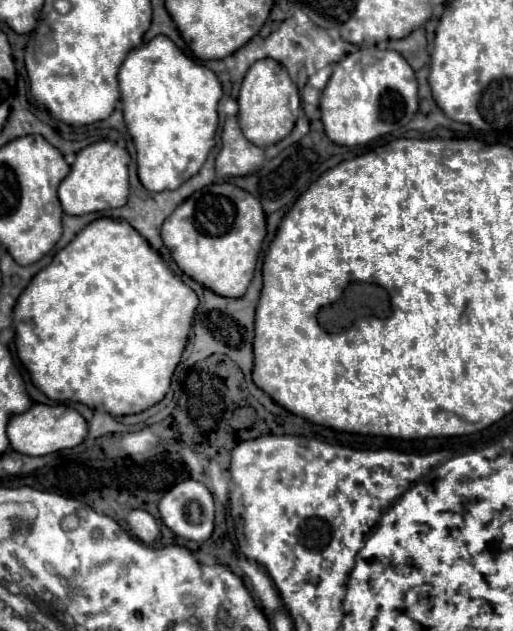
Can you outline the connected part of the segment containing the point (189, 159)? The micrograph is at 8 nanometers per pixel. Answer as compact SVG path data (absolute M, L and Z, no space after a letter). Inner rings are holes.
M154 37L150 43L132 49L120 71L120 103L124 115L124 123L136 147L136 163L138 163L138 177L148 191L164 191L164 189L178 189L184 181L200 171L204 165L210 149L214 147L214 135L218 129L218 101L222 97L222 87L216 75L194 63L194 59L186 57L168 37Z

